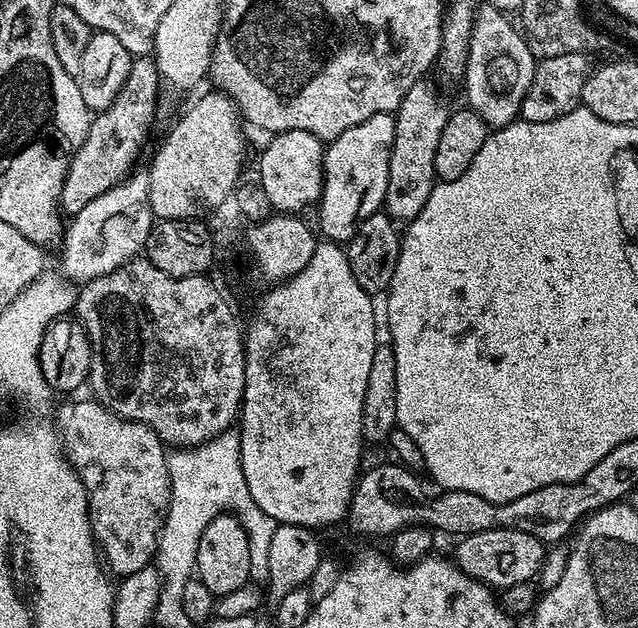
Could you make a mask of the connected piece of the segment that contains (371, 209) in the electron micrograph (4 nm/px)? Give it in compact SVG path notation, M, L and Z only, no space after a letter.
M388 112L371 114L367 122L343 130L328 141L325 149L325 177L319 201L320 235L329 242L348 242L357 227L384 205L387 194L387 170L395 138L395 122Z

